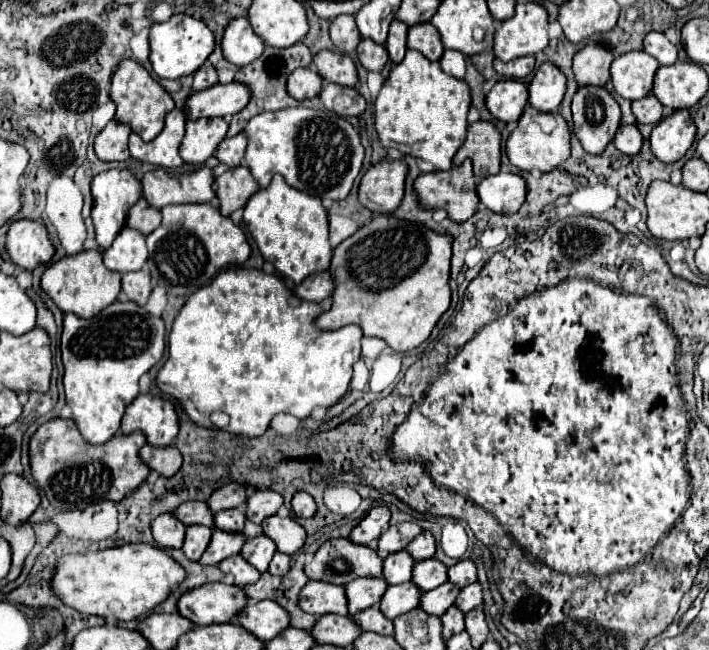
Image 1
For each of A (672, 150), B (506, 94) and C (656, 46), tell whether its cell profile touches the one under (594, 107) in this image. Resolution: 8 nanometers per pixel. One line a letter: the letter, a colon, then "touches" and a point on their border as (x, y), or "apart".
A: apart
B: apart
C: apart

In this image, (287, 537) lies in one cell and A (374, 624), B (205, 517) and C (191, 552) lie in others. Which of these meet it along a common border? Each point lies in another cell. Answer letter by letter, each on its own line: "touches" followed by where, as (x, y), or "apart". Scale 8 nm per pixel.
A: apart
B: apart
C: apart

